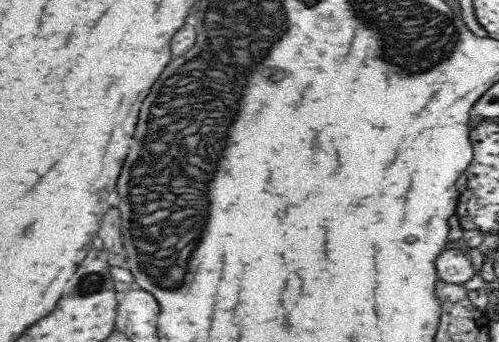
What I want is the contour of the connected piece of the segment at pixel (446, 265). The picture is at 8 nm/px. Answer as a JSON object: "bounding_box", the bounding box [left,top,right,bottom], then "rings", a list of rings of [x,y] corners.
{"bounding_box":[436,248,475,285],"rings":[[[457,248],[444,250],[437,258],[436,269],[439,279],[460,285],[475,276],[471,260]]]}

